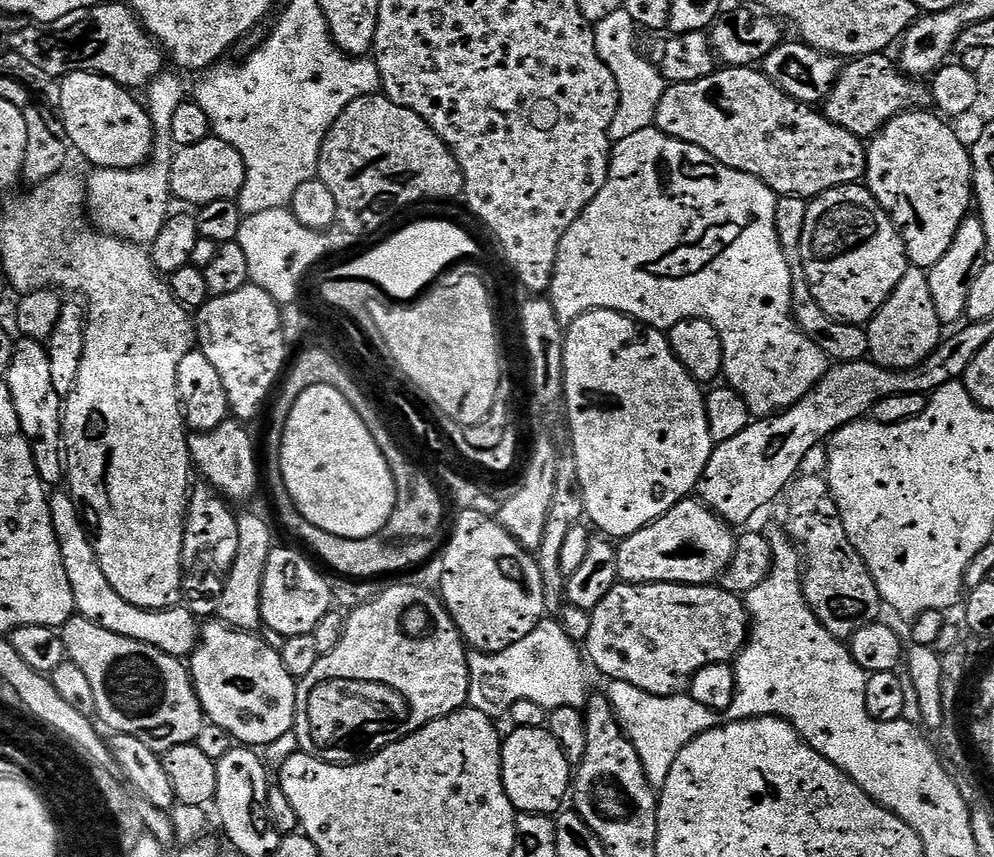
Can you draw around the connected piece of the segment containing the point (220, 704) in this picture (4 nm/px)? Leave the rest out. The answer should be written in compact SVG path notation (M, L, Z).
M215 622L216 624L204 624L200 630L200 643L196 645L196 649L192 651L190 657L190 675L192 677L192 685L196 687L196 693L200 699L200 705L204 711L205 717L211 723L222 726L222 730L226 730L231 734L233 741L244 744L253 744L254 747L260 748L263 744L276 744L284 735L291 733L296 727L296 685L297 677L290 674L290 670L286 670L286 666L282 666L282 658L280 653L275 652L266 644L260 634L256 632L237 632L230 625L223 622Z

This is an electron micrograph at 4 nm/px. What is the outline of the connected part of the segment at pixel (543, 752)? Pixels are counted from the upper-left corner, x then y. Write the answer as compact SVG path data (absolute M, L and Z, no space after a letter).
M513 727L512 733L503 737L500 745L502 782L510 802L517 813L532 813L551 817L565 807L570 796L570 785L574 775L562 746L549 734L547 727Z

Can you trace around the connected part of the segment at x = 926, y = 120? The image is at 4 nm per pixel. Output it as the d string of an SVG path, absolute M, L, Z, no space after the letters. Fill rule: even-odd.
M932 110L901 112L878 135L871 137L866 148L866 186L872 191L872 197L888 211L888 216L895 222L908 255L908 263L914 268L927 270L936 265L938 258L942 258L942 254L950 250L950 242L954 242L958 226L962 226L974 204L972 157L966 144L964 148L963 142L956 137L955 130L947 123L947 119L941 118Z

